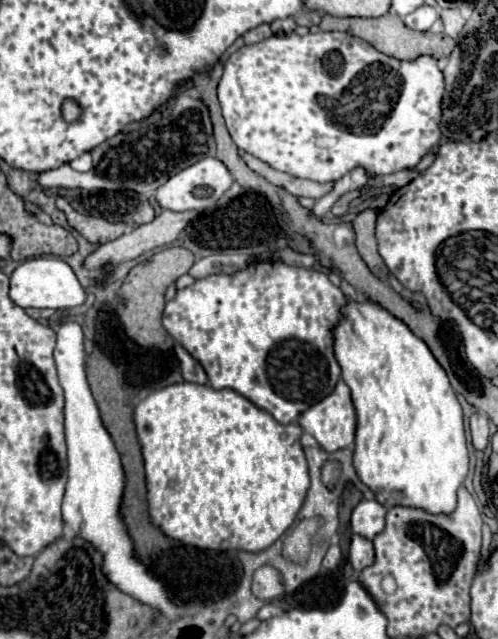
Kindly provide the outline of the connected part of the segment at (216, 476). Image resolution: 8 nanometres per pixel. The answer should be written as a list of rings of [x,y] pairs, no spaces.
[[[191,382],[183,384],[173,384],[161,390],[155,390],[149,394],[145,400],[139,402],[139,406],[133,412],[133,422],[135,430],[139,436],[141,452],[143,452],[143,464],[145,464],[145,482],[147,482],[147,504],[149,504],[149,516],[151,522],[167,536],[173,540],[179,540],[181,544],[189,544],[201,550],[227,550],[233,546],[233,550],[243,550],[243,552],[259,552],[271,546],[295,520],[299,508],[303,506],[305,494],[309,490],[309,472],[307,472],[307,462],[303,448],[299,444],[299,434],[301,428],[297,424],[279,424],[269,412],[259,410],[255,404],[251,404],[247,398],[237,394],[235,390],[215,390],[211,386],[199,386]]]

